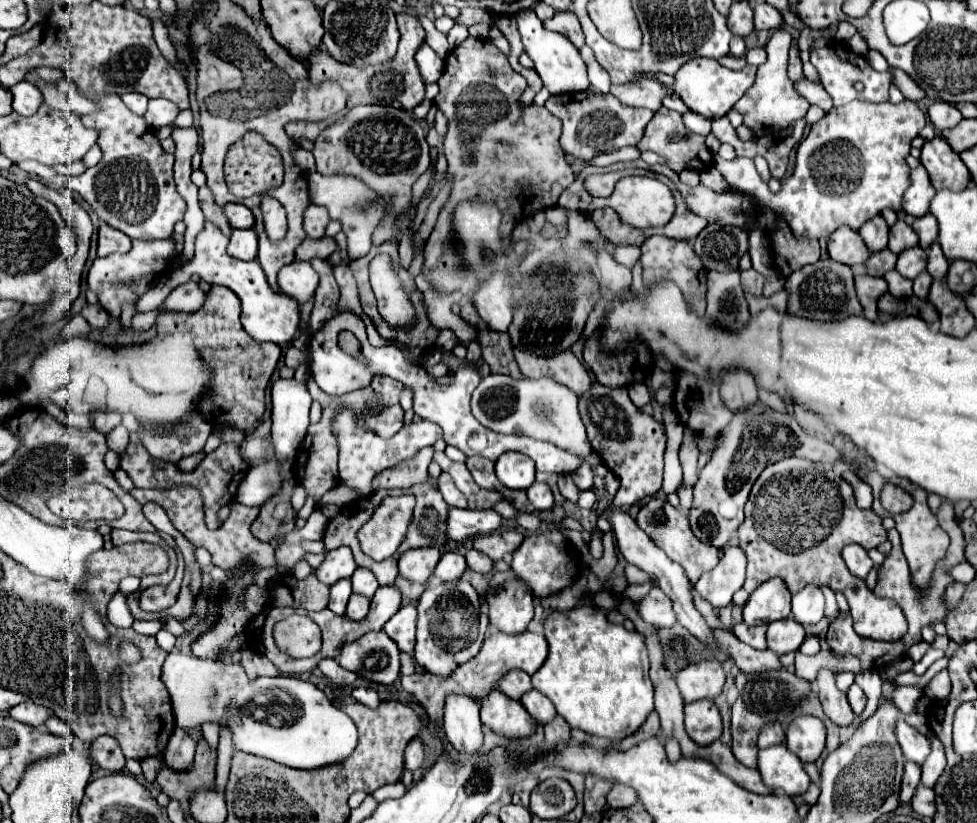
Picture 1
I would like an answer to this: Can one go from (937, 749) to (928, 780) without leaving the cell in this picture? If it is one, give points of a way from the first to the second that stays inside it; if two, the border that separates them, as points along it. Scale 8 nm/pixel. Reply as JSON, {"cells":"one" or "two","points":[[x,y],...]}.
{"cells":"one","points":[[937,765]]}

